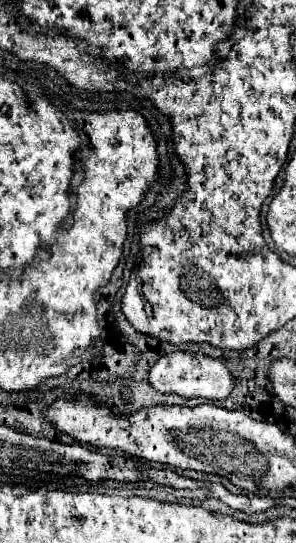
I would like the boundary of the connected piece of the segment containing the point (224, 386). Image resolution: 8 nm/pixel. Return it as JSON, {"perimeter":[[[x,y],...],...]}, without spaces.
{"perimeter":[[[176,350],[162,356],[150,368],[150,384],[164,394],[180,394],[186,398],[208,398],[208,400],[226,400],[230,392],[236,388],[236,378],[230,376],[230,370],[224,362],[206,356],[202,352],[190,350]]]}

